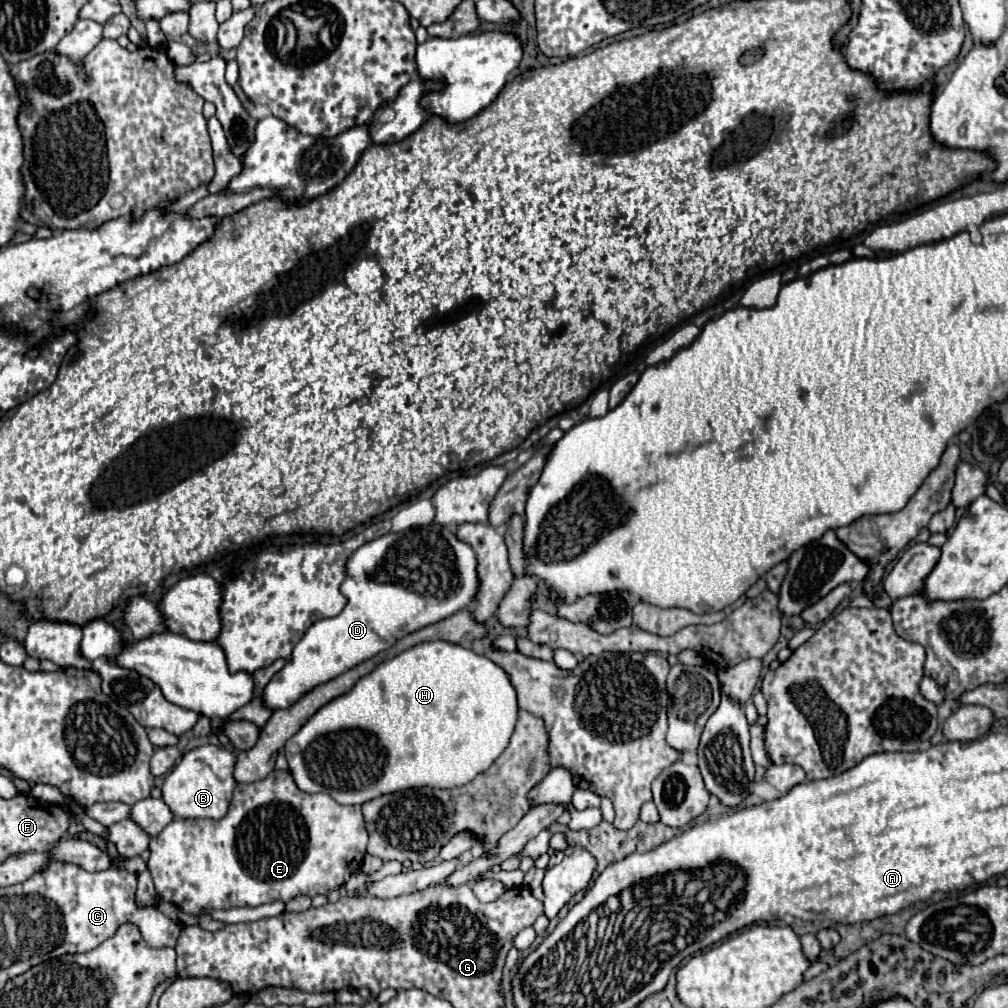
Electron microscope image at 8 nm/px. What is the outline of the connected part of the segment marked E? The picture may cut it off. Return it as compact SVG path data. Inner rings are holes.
M274 769L268 777L264 777L262 781L254 781L254 783L248 783L248 785L242 785L238 783L236 789L234 789L234 797L230 801L230 807L228 807L228 813L226 817L222 819L174 819L172 823L168 823L162 833L158 833L156 837L150 839L150 859L148 859L148 871L152 873L152 879L154 879L154 885L156 885L156 893L174 903L176 907L180 907L184 913L188 915L200 915L204 909L232 909L232 907L258 907L258 905L264 905L264 903L274 903L274 901L290 901L294 897L300 897L300 895L308 895L308 897L316 897L320 893L328 893L340 885L344 885L352 873L356 873L360 869L360 863L366 855L366 841L368 841L368 833L366 833L366 827L364 827L364 819L362 819L362 811L360 811L360 805L352 805L352 807L344 807L344 805L338 805L330 795L326 793L302 793L290 771L278 771Z

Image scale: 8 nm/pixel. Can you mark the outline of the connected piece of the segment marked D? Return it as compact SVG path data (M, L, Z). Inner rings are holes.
M430 523L422 527L412 527L400 533L388 533L382 535L366 545L362 545L346 565L346 579L340 585L342 595L348 599L346 607L340 611L340 615L316 621L304 637L298 641L292 653L292 661L284 665L280 673L274 675L274 679L264 689L264 705L270 709L286 709L292 703L296 703L306 691L312 687L326 683L344 671L356 667L358 663L374 657L380 651L386 651L392 647L398 639L426 627L432 623L438 623L450 615L454 615L460 609L466 609L478 587L478 575L476 575L476 555L470 545L458 541L452 529Z

